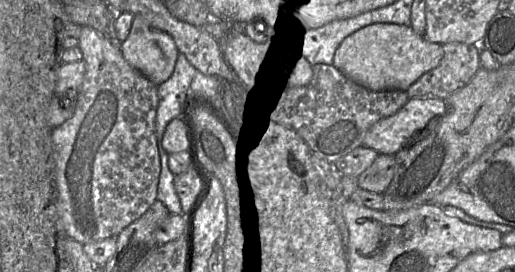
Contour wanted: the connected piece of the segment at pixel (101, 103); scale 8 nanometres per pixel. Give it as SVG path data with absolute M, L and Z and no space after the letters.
M81 27L77 47L82 51L82 61L86 64L86 72L79 90L74 114L63 124L52 130L52 149L55 159L56 205L64 233L67 237L85 245L107 238L115 238L123 229L140 218L156 201L158 181L161 173L155 125L159 97L157 86L126 62L117 42L110 41L93 28Z

